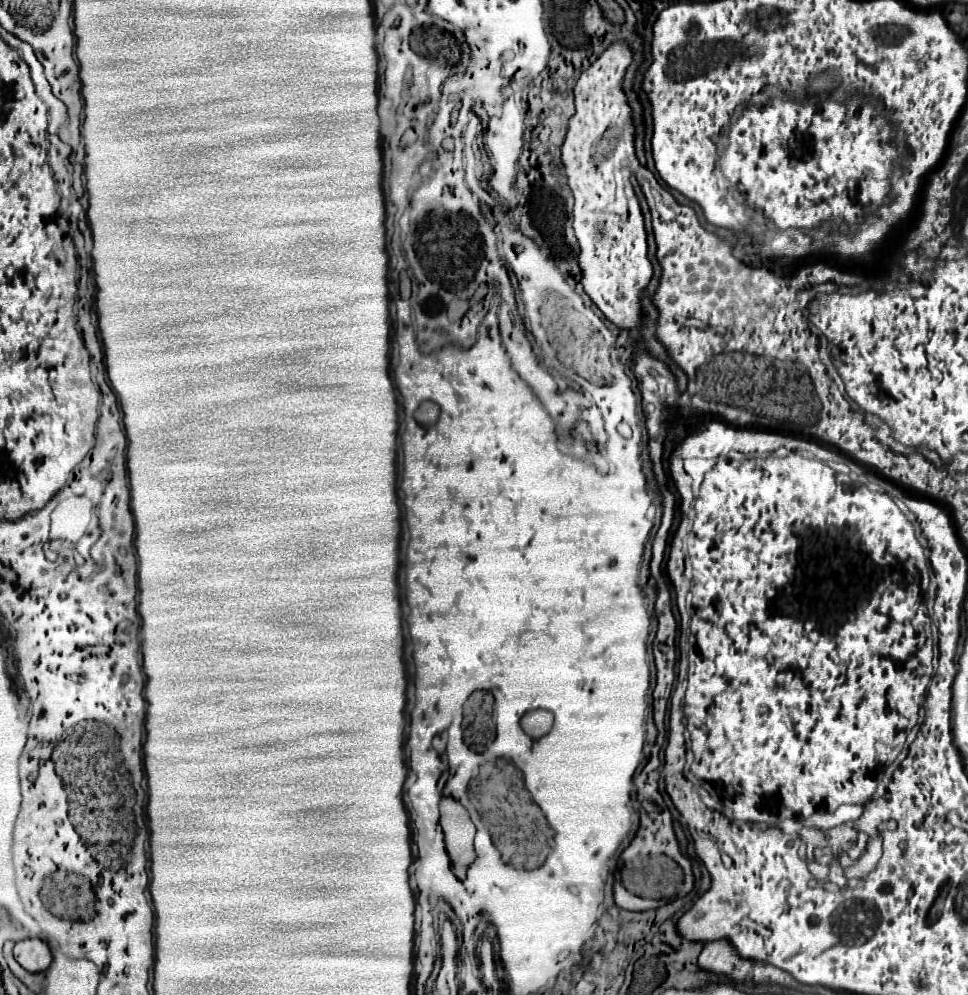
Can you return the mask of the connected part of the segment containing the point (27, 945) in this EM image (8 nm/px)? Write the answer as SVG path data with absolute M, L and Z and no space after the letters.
M24 939L14 945L16 961L30 973L46 971L52 963L50 947L42 939Z

